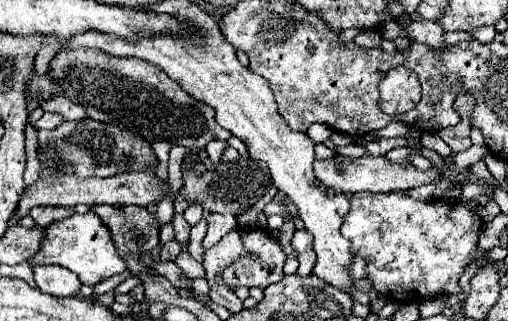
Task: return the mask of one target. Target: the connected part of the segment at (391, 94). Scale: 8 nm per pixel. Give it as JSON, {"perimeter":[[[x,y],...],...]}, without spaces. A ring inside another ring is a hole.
{"perimeter":[[[395,67],[379,83],[381,109],[389,115],[411,111],[421,99],[421,85],[417,75],[407,67]]]}

